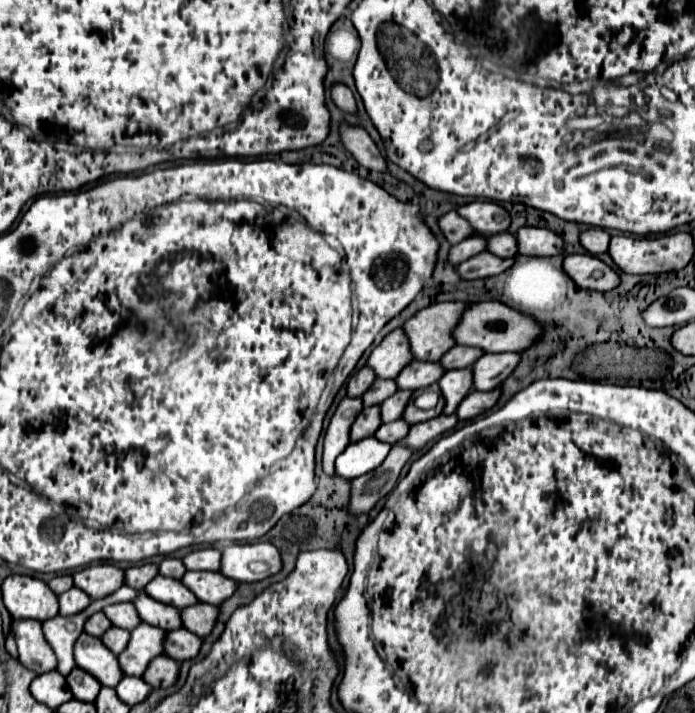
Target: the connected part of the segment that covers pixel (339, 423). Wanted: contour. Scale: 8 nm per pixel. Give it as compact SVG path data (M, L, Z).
M344 398L334 412L330 426L324 436L324 456L322 466L326 474L334 474L334 460L342 454L342 450L350 444L350 426L354 424L356 416L362 412L364 404L362 398Z

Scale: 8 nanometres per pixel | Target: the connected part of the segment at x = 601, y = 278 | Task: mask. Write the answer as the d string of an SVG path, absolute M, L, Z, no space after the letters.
M572 254L564 260L564 272L584 290L608 292L620 284L620 276L602 260L590 254Z

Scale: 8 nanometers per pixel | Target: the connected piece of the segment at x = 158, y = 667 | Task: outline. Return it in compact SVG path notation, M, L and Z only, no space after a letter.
M158 656L150 662L148 670L144 672L144 680L152 688L170 688L176 684L180 672L180 664L168 656Z

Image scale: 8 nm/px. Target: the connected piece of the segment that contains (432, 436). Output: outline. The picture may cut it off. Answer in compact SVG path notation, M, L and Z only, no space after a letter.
M440 414L438 418L432 418L428 422L420 422L420 424L414 424L408 432L408 436L402 440L404 444L408 444L410 448L414 450L420 450L424 448L430 440L436 440L438 436L442 436L444 432L452 430L458 426L458 418L456 414L452 416L446 416L446 414Z

